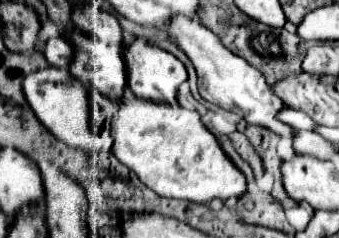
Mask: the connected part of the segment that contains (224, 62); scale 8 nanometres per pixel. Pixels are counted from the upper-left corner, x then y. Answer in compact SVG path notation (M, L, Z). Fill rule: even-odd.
M184 16L172 20L170 36L192 60L192 64L198 72L198 90L204 100L208 100L224 110L236 112L236 114L244 116L246 122L268 128L278 136L286 136L290 140L294 138L294 128L290 124L278 120L280 110L288 108L288 104L276 96L276 92L268 86L264 74L258 68L254 68L244 58L240 58L240 56L232 54L228 48L224 48L220 44L218 36L214 32L210 32L206 26L194 22L194 20L188 20Z

